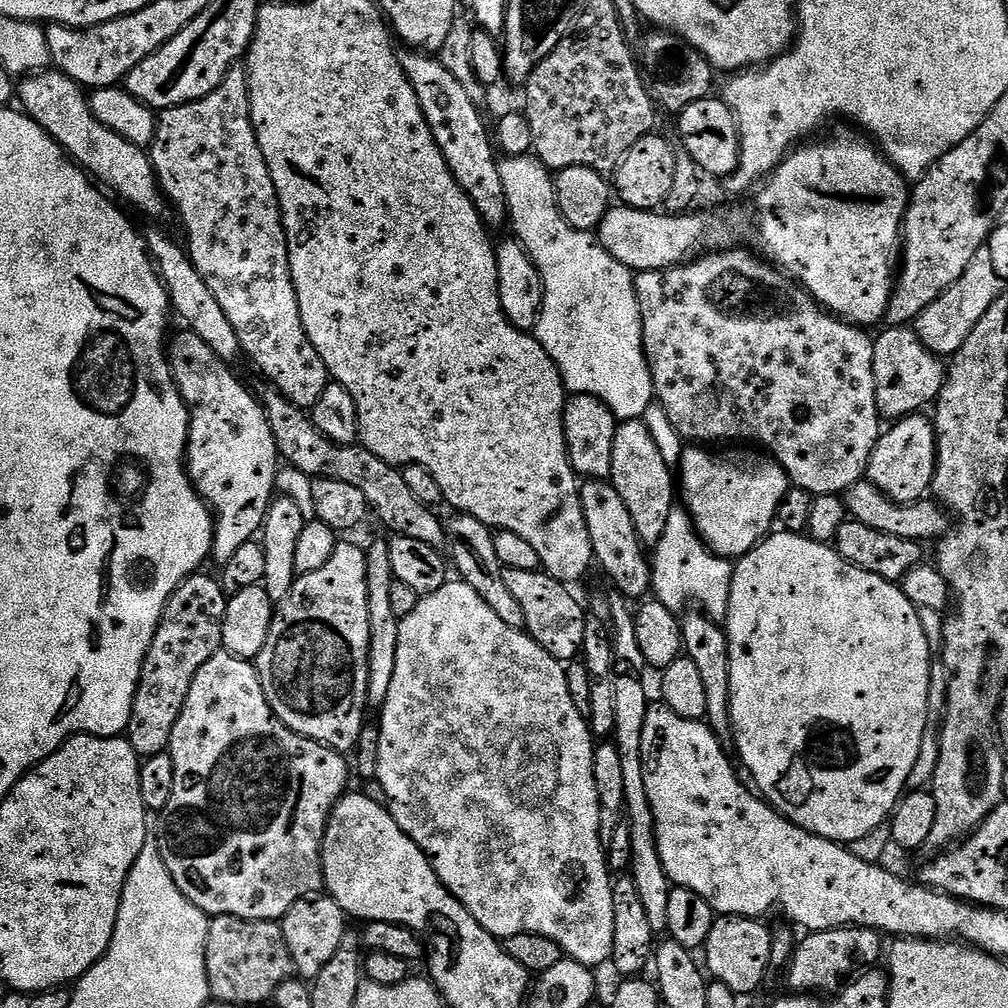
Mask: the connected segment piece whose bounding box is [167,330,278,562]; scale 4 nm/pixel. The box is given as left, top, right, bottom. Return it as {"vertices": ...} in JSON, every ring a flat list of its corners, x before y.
{"vertices":[[180,330,167,349,172,377,188,408,188,477,214,517,212,556,223,562,264,527,268,506,277,491,278,453,264,405,240,385,229,365,198,338]]}

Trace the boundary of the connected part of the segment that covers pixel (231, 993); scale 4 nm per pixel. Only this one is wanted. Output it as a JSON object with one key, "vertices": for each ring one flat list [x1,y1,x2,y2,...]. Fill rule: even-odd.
{"vertices":[[213,916,206,938,206,974,211,999,224,1004,264,1004,273,999,282,982,293,979,294,969,286,938,274,920,243,920]]}

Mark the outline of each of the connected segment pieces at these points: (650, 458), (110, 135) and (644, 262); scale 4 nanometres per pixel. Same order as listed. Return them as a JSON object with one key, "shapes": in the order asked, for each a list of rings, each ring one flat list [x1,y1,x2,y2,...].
{"shapes":[[[643,419,625,420,617,427,610,483,618,490,626,510,630,510,630,518,634,518,634,530,640,543,655,546,666,531,666,521,678,500,678,488,674,483,673,469,662,458,658,442,654,442]],[[45,70,23,77,19,81,18,100,24,103,21,104,23,111,45,128,85,172,95,177,105,189,113,188,121,196,119,199,125,205,133,204,144,216,163,214,164,208,166,209,166,197,156,181,156,171,152,165,151,155,141,145,130,143,126,138,122,138,122,134,114,134,114,130,110,130,102,122,98,122,98,118,94,118,89,97,81,84,74,82,65,72]],[[623,206,609,207,607,214,602,218,598,229,600,245,610,253,622,266,631,268,633,273,662,272,665,268,674,268,677,264,687,264,701,253,710,252,717,244,724,241,725,245,737,245,743,243,744,235,748,232,748,216,744,212,698,212,689,211,683,215,665,214,660,210,647,212,637,208]]]}

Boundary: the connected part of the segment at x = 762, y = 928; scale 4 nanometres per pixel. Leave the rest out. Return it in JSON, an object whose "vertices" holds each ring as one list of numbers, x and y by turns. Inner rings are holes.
{"vertices":[[720,916,714,922,708,940,702,949,707,975,713,981,724,984,740,998,745,998,744,996,750,995,751,992,758,991,760,983,764,980,764,975,772,968,772,934,771,927,767,928,764,922,751,916]]}

